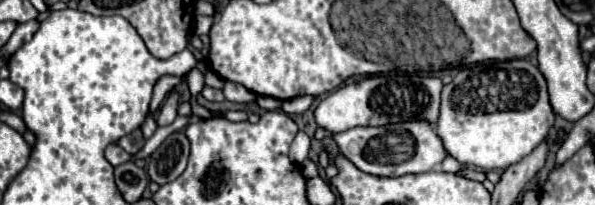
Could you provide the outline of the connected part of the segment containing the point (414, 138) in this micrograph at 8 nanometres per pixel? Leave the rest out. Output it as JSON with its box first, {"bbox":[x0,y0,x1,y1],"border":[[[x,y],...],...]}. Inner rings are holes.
{"bbox":[330,121,446,177],"border":[[[412,121],[412,123],[396,123],[396,125],[384,125],[384,127],[354,127],[350,131],[330,135],[340,153],[352,161],[360,171],[376,175],[376,177],[400,177],[408,173],[426,173],[436,169],[442,159],[446,157],[446,151],[442,147],[442,141],[434,133],[434,127],[426,121]]]}

